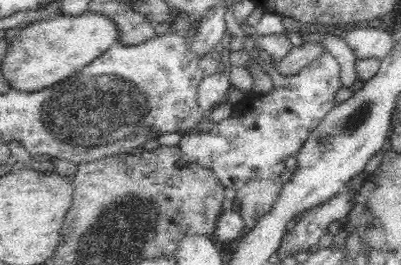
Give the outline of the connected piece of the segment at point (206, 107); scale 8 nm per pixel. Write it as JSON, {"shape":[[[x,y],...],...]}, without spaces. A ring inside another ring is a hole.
{"shape":[[[219,69],[213,75],[205,76],[199,84],[197,90],[197,104],[201,110],[208,114],[215,107],[227,100],[228,89],[231,87],[230,71],[220,72]]]}

